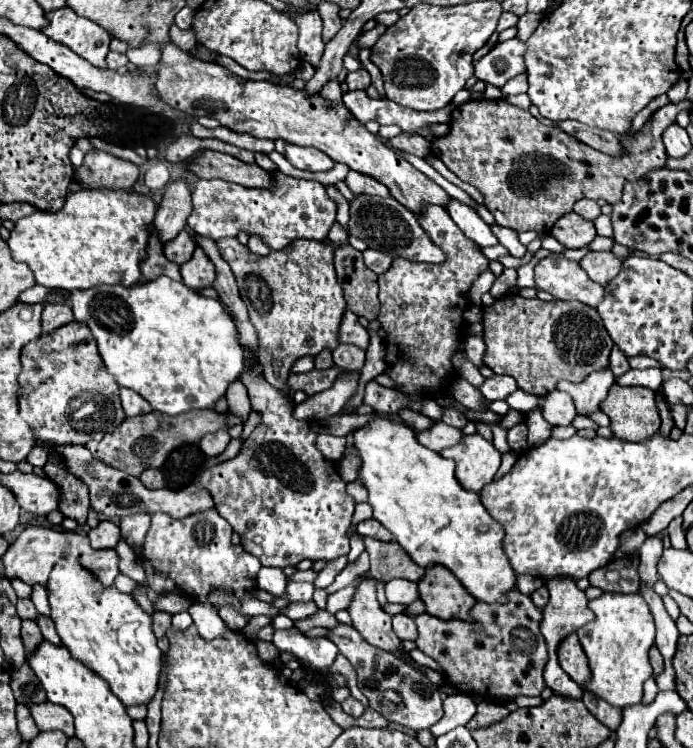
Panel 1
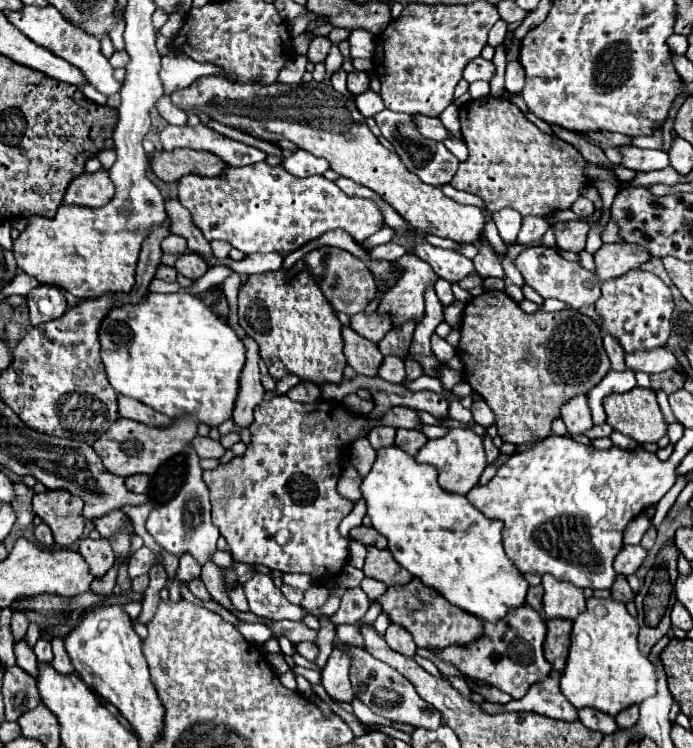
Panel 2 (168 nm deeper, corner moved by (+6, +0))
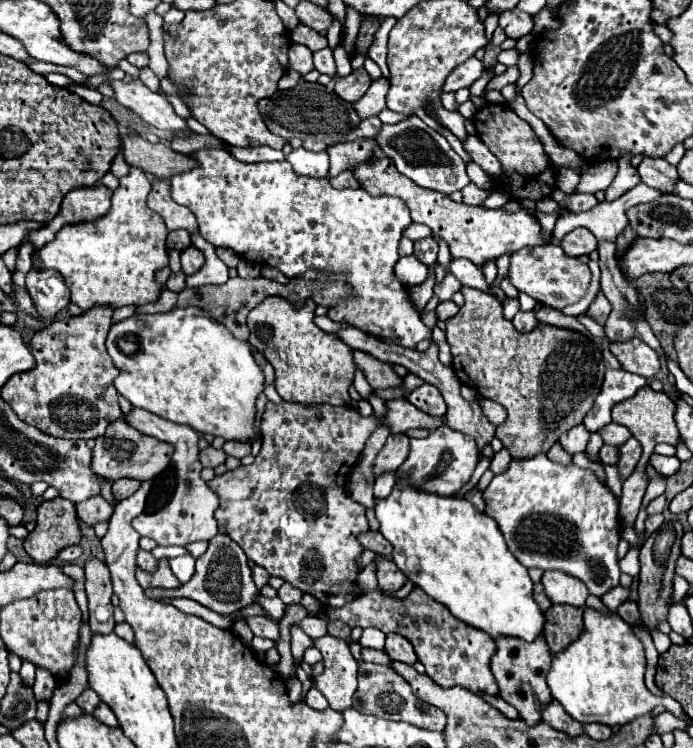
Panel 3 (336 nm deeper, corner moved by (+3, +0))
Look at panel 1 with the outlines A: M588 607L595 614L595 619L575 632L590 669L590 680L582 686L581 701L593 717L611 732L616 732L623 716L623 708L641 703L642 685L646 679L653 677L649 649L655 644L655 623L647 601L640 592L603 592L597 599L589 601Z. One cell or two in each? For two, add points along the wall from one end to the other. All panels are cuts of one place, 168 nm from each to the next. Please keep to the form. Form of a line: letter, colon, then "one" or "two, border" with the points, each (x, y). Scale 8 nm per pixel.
A: two, border (583, 692), (592, 692), (610, 704), (622, 708)

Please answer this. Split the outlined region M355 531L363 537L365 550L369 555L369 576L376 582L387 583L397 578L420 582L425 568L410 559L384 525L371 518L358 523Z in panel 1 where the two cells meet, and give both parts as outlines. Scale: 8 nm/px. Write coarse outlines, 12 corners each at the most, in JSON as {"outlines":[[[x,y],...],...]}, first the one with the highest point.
{"outlines":[[[371,518],[356,525],[360,536],[393,541],[392,533]],[[364,537],[369,576],[420,582],[425,568],[396,541]]]}

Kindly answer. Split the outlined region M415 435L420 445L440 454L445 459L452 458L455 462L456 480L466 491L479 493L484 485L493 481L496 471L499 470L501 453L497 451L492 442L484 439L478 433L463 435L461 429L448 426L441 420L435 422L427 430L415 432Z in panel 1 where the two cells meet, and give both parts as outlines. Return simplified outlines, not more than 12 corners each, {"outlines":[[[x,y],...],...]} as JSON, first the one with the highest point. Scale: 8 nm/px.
{"outlines":[[[441,420],[415,432],[420,445],[439,454],[460,442],[461,429]],[[478,433],[439,453],[455,477],[479,493],[493,481],[501,453]]]}

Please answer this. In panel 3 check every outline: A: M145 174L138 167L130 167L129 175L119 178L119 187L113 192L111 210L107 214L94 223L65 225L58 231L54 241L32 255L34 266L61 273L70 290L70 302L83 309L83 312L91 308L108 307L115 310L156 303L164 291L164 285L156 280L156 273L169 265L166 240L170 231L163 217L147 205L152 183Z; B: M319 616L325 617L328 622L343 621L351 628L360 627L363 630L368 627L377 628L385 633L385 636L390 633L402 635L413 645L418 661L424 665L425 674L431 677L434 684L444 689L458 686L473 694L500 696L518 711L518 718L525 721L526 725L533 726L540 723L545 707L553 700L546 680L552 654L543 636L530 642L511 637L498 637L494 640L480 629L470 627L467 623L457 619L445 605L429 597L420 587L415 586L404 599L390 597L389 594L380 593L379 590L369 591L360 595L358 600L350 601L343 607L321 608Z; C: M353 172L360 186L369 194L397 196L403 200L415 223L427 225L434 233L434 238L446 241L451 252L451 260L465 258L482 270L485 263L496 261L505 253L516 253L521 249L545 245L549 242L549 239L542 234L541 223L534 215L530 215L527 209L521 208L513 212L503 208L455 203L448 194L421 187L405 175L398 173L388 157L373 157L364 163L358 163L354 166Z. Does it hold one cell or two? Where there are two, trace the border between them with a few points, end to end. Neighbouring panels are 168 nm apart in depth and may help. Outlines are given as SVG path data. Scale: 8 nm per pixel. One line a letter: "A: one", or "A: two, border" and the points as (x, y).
A: one
B: two, border (496, 640), (496, 650), (490, 658), (489, 666), (494, 676), (498, 695)
C: one

